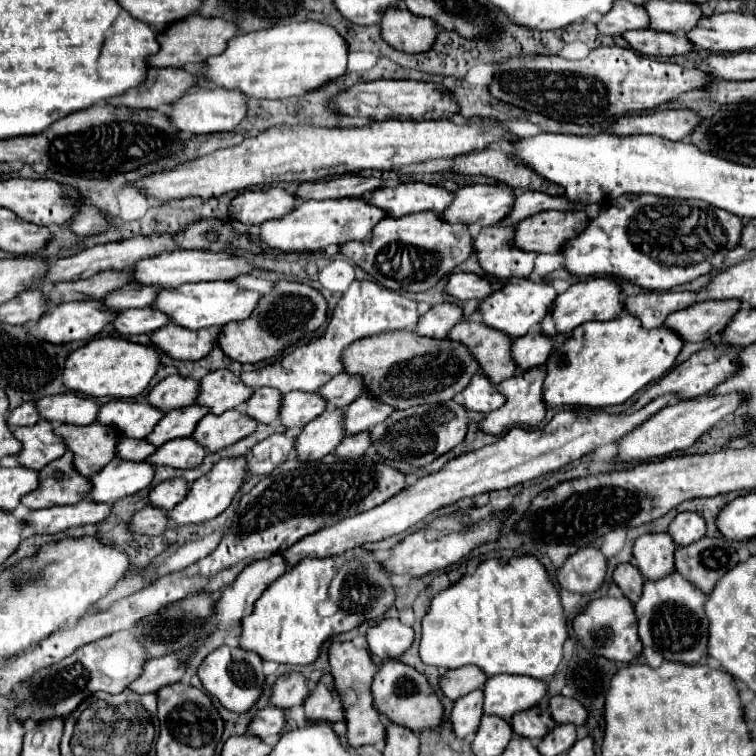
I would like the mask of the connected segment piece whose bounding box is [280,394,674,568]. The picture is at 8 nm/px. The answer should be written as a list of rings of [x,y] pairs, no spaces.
[[[664,394],[628,416],[610,416],[606,412],[590,414],[590,410],[586,408],[568,408],[554,414],[554,418],[544,428],[512,428],[496,444],[484,446],[474,452],[466,452],[446,462],[438,472],[418,478],[414,484],[406,486],[406,492],[394,494],[394,498],[388,498],[386,502],[382,502],[382,506],[376,506],[366,514],[356,514],[354,518],[344,518],[342,522],[338,522],[338,526],[330,526],[330,530],[318,530],[318,534],[302,538],[302,542],[296,542],[294,546],[290,546],[290,550],[284,550],[280,556],[286,560],[286,566],[292,568],[302,558],[326,558],[342,554],[366,542],[376,542],[406,532],[410,526],[426,520],[434,510],[446,504],[454,504],[466,496],[478,496],[482,492],[522,484],[526,480],[558,470],[560,466],[578,460],[604,444],[616,442],[618,438],[632,432],[638,424],[646,422],[650,416],[654,416],[658,410],[672,402],[674,394]]]

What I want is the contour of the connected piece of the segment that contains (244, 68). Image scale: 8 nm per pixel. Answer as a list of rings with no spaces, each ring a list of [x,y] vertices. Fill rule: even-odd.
[[[294,22],[268,30],[238,34],[228,42],[228,48],[208,58],[208,74],[216,86],[242,90],[250,98],[290,98],[302,96],[322,84],[334,82],[348,72],[346,68],[348,42],[328,24]]]

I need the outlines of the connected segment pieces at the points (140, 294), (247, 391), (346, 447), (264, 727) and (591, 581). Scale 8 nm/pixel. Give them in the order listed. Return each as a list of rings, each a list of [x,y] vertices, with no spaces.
[[[128,284],[126,288],[112,290],[112,294],[106,294],[102,302],[110,310],[126,310],[126,308],[146,308],[156,298],[160,290],[156,286],[140,286],[140,284]]]
[[[214,370],[200,380],[196,404],[210,408],[210,412],[218,416],[226,410],[242,406],[252,394],[254,390],[244,386],[230,370]]]
[[[362,432],[362,434],[354,434],[354,436],[346,436],[338,448],[334,450],[336,456],[340,458],[360,458],[368,448],[370,448],[370,434]]]
[[[268,706],[254,712],[248,734],[254,734],[262,738],[266,744],[274,747],[280,739],[280,732],[284,726],[286,726],[284,710],[276,706]]]
[[[586,546],[572,554],[568,562],[558,570],[558,584],[564,590],[578,594],[592,594],[600,590],[604,584],[608,568],[608,558],[600,552],[600,548]]]

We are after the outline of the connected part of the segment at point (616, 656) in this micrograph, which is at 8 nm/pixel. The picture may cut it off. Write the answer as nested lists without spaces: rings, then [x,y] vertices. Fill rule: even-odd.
[[[598,598],[592,600],[574,620],[574,632],[580,642],[598,656],[614,662],[632,662],[642,654],[642,642],[638,638],[638,620],[634,614],[634,604],[628,598]]]

